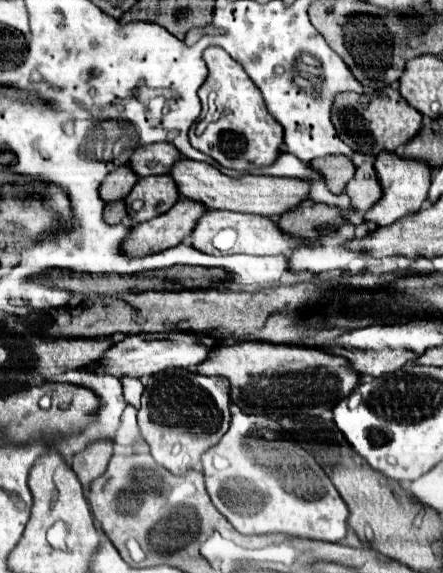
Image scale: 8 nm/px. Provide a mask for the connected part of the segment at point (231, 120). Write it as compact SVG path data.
M209 46L203 52L203 60L207 64L209 76L203 82L199 96L207 98L211 92L215 92L217 110L223 114L221 114L221 122L211 122L203 134L199 134L197 138L189 138L191 144L197 150L215 158L221 166L233 168L237 172L251 172L259 166L271 164L279 154L279 146L283 142L283 128L267 112L259 88L247 76L243 66L239 66L223 48Z

